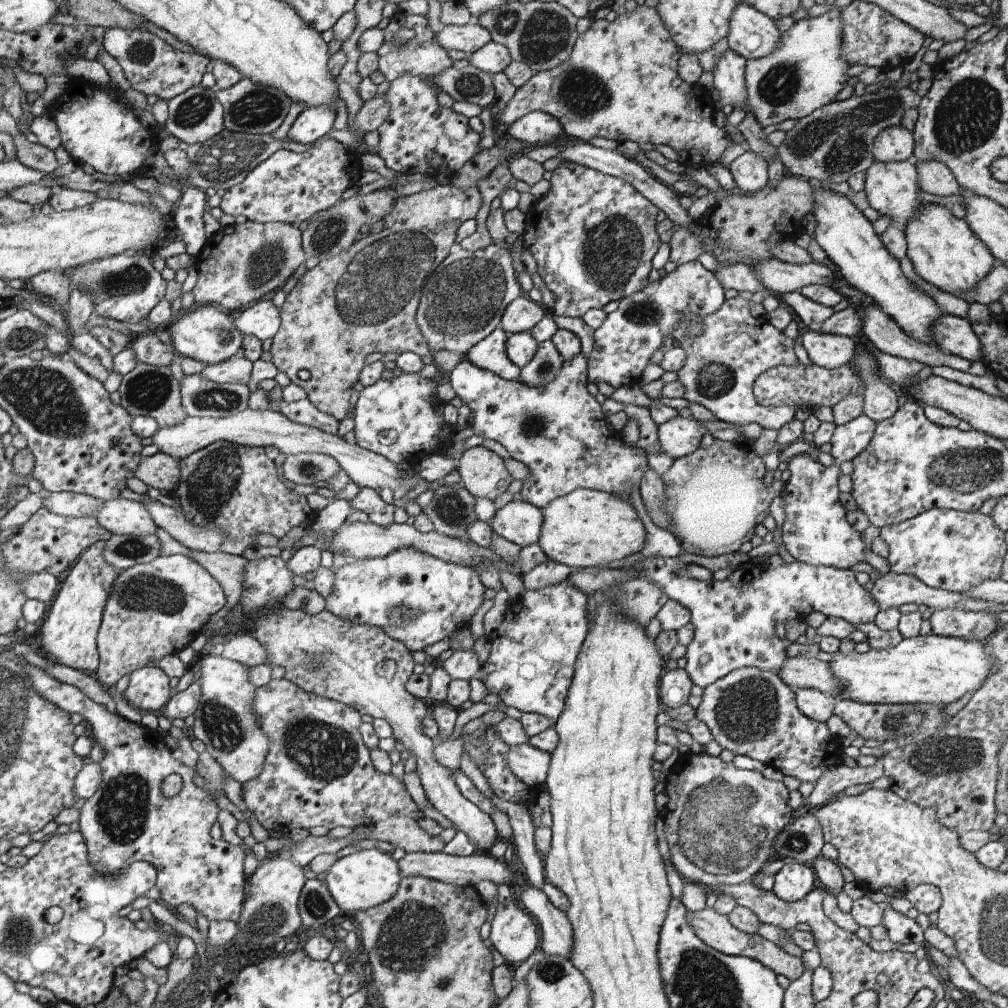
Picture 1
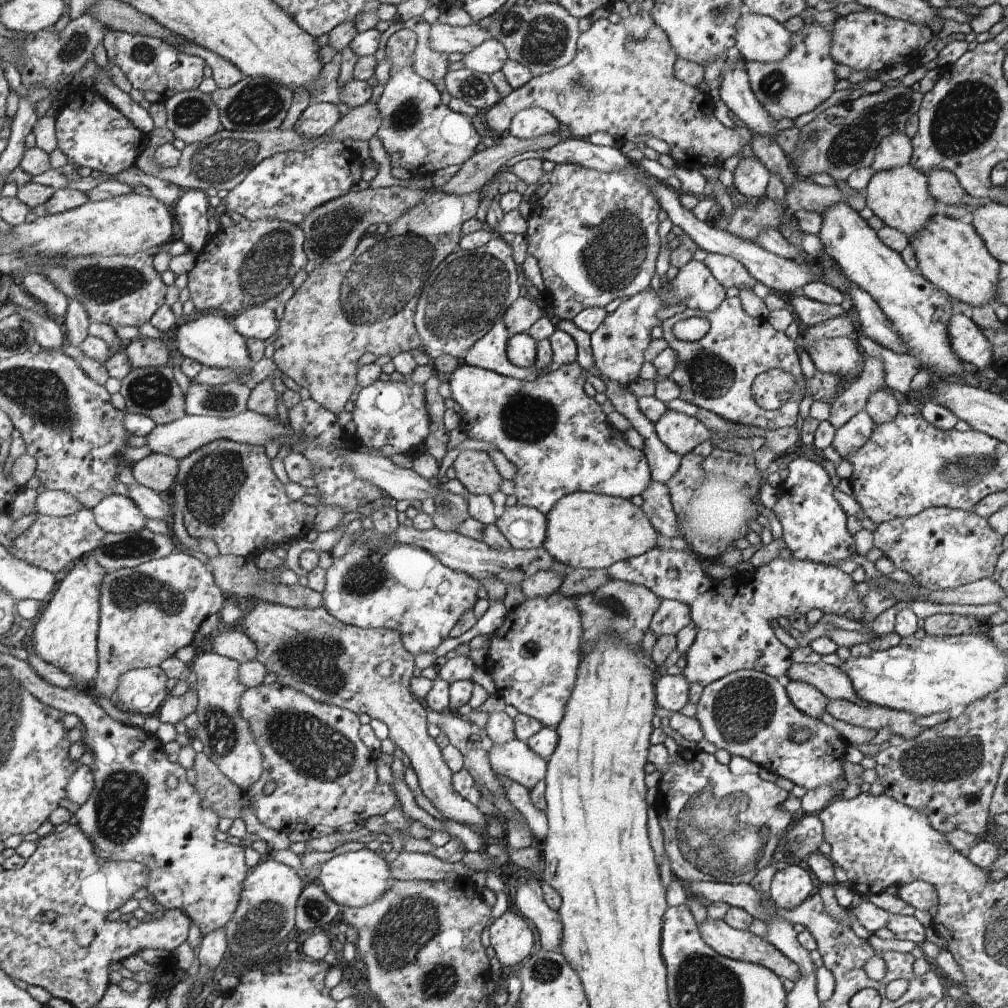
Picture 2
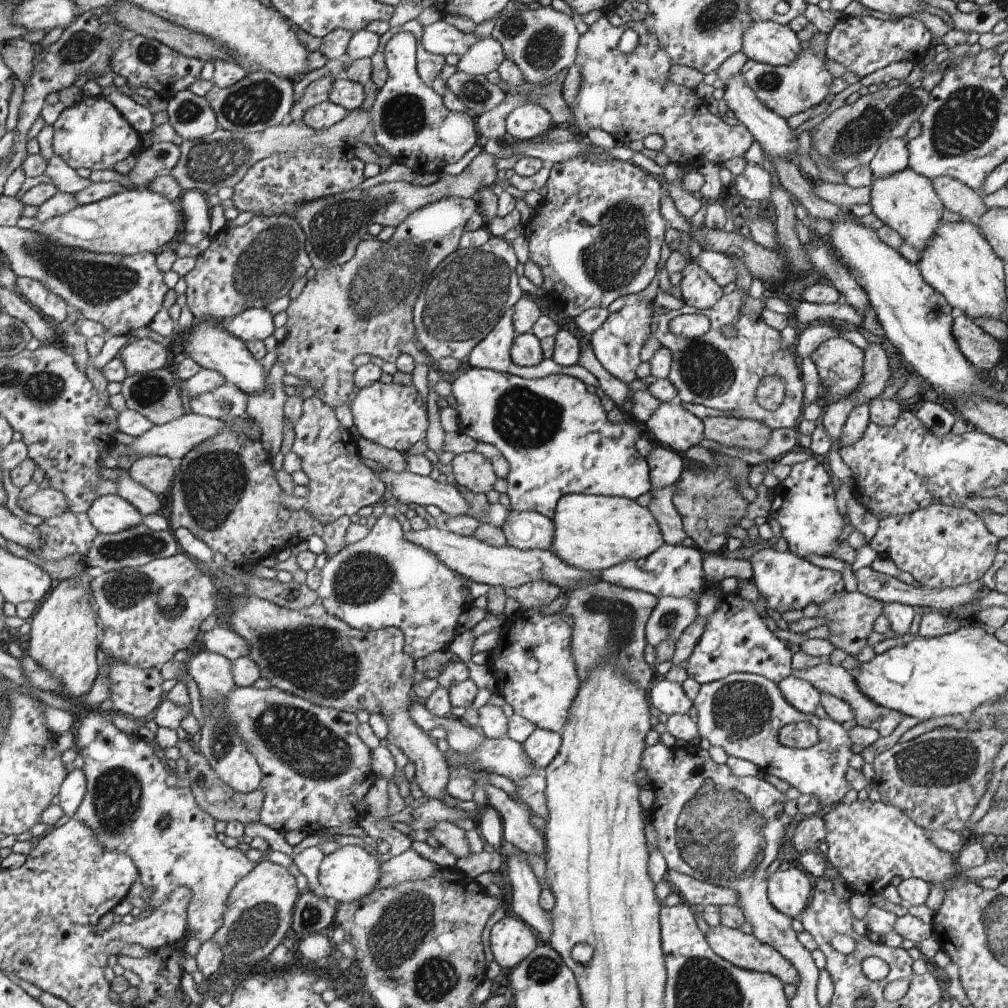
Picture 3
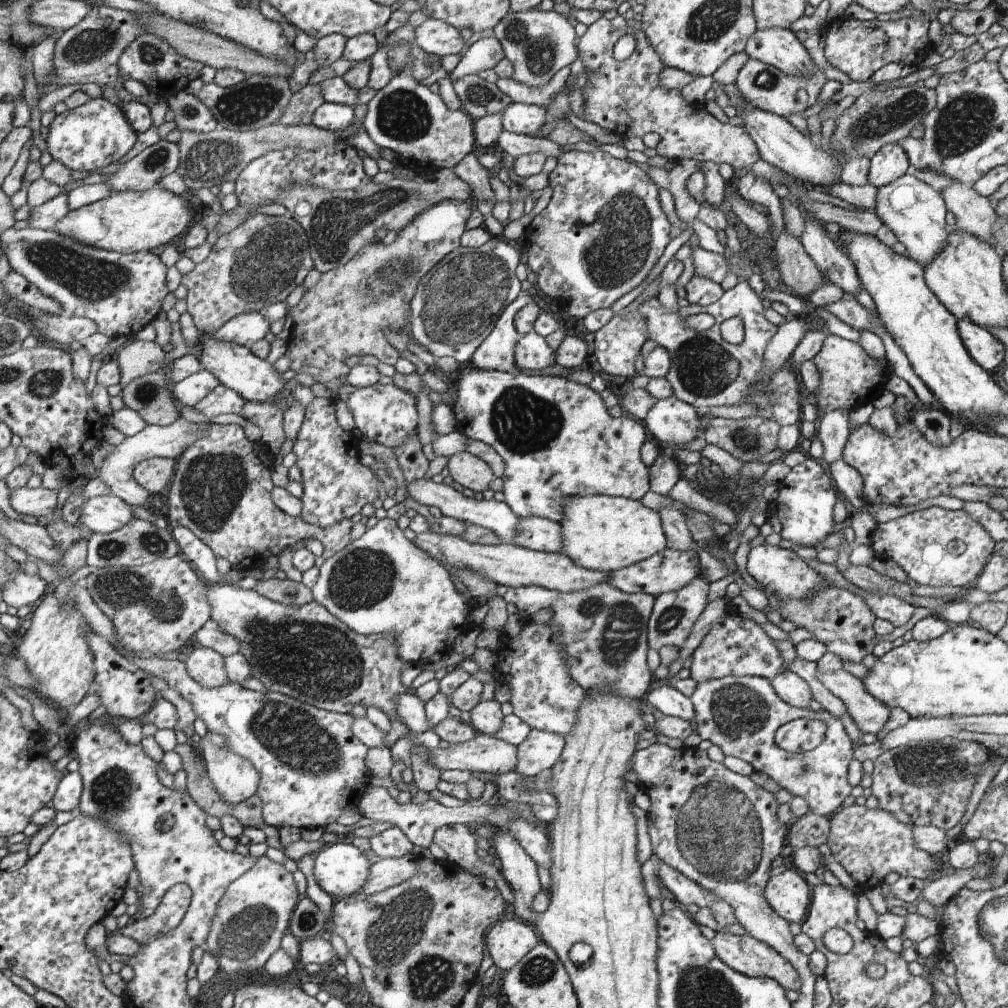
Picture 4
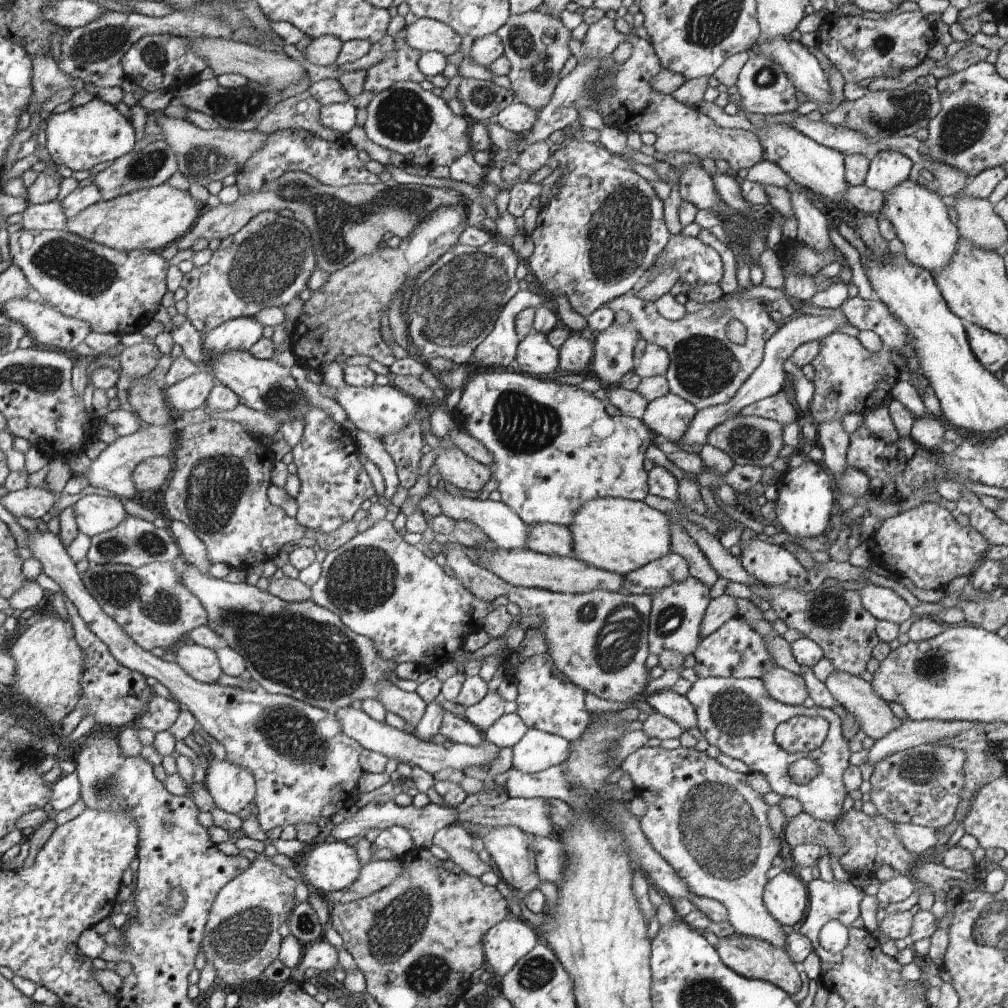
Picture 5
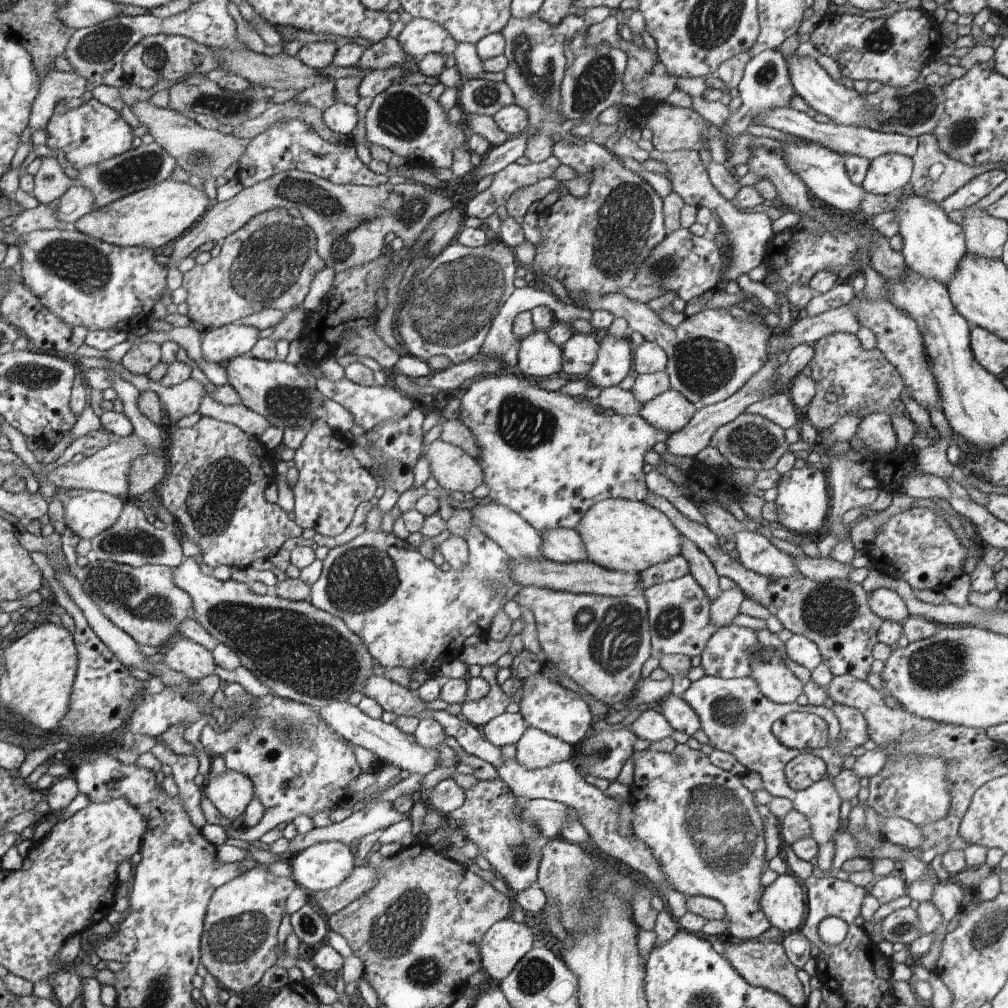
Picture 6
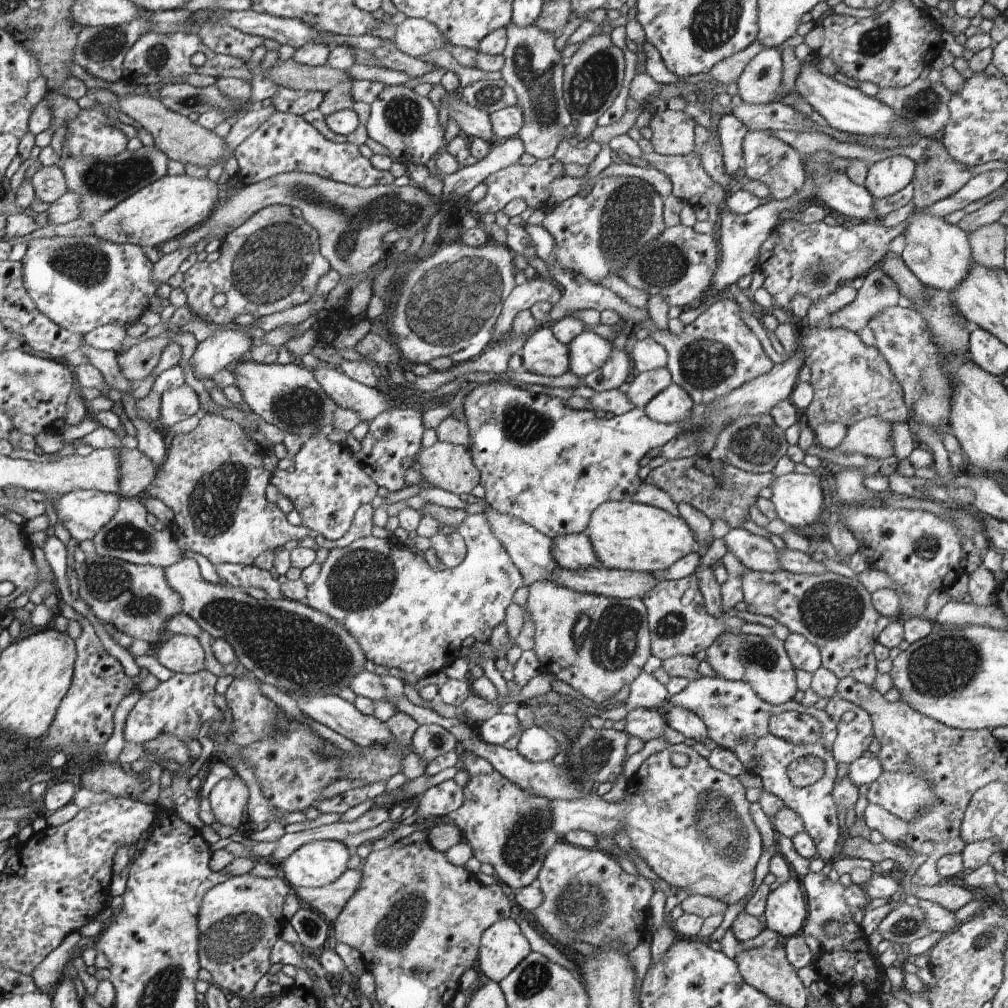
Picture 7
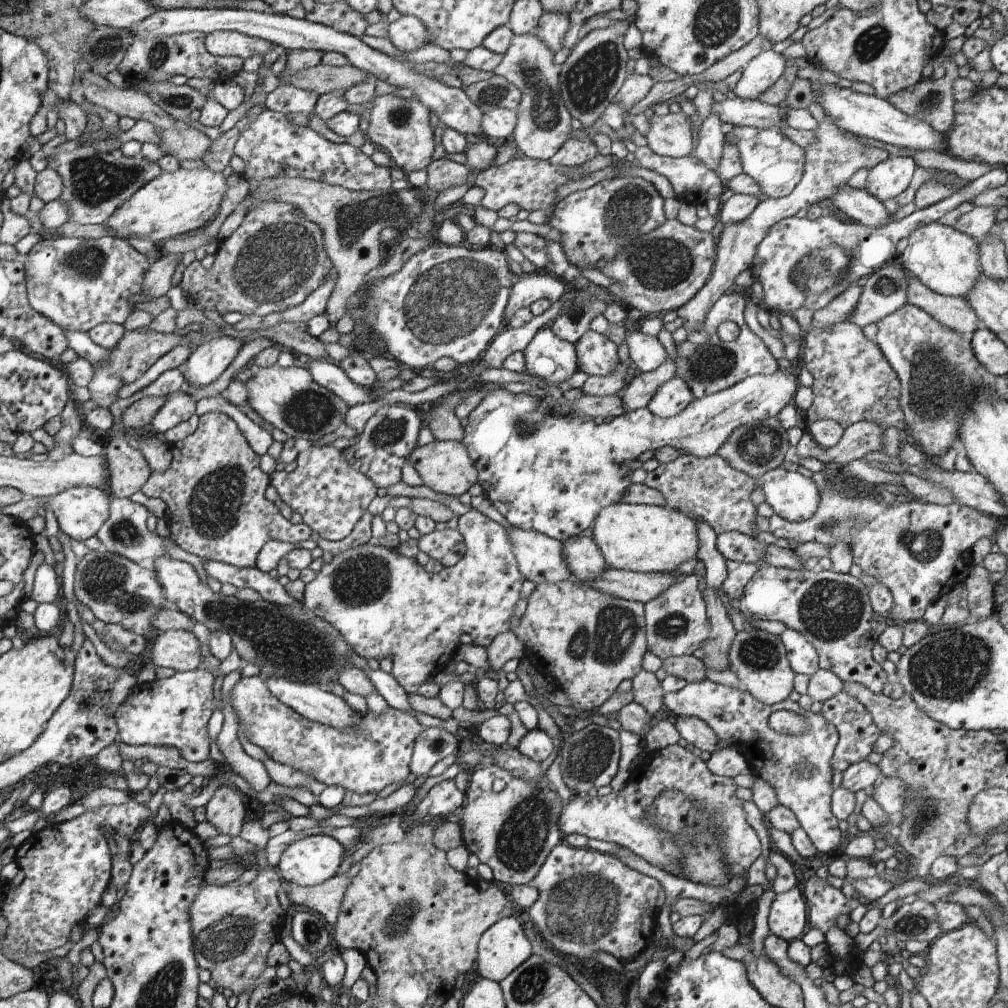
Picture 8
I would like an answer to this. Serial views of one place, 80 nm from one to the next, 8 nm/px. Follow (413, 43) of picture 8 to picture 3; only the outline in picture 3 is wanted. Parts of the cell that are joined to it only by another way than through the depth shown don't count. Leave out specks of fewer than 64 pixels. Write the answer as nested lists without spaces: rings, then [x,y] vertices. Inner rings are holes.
[[[442,18],[423,28],[422,46],[432,54],[466,54],[470,47],[478,41],[474,33],[458,30],[453,24]]]

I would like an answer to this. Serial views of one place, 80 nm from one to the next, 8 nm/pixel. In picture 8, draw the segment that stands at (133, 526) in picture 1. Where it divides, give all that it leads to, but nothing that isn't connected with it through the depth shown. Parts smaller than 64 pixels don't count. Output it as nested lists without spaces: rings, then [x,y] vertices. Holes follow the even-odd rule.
[[[72,487],[39,502],[40,507],[54,512],[59,530],[83,542],[102,528],[111,508],[110,496],[98,487]]]

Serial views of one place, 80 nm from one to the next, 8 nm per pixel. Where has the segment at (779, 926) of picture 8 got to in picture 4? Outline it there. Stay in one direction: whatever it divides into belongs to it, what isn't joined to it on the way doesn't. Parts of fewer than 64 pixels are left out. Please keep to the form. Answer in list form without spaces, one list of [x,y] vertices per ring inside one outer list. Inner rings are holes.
[[[790,867],[768,879],[765,897],[776,914],[789,923],[800,922],[811,903],[811,887],[803,874]]]

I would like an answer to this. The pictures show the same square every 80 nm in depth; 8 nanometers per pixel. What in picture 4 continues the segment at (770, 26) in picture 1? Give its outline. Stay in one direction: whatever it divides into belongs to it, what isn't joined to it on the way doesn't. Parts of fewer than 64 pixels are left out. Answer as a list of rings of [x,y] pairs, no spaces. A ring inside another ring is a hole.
[[[756,29],[746,43],[745,53],[750,59],[775,66],[789,75],[818,72],[806,48],[790,29]]]

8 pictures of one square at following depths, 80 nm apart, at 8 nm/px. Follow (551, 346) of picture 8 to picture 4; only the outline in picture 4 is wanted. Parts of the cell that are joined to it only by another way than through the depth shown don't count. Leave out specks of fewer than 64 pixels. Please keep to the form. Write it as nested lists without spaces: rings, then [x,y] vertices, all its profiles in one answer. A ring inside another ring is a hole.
[[[532,330],[520,337],[515,346],[515,363],[520,370],[539,374],[555,362],[555,352],[548,346],[547,339]]]

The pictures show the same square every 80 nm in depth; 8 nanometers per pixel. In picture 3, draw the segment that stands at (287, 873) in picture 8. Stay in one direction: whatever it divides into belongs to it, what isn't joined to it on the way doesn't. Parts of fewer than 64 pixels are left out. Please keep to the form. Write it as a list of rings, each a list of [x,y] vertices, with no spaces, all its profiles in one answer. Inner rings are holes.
[[[358,845],[341,846],[334,853],[326,855],[319,868],[319,882],[329,900],[340,903],[353,903],[367,897],[376,890],[382,877],[382,864],[376,856],[368,854]]]

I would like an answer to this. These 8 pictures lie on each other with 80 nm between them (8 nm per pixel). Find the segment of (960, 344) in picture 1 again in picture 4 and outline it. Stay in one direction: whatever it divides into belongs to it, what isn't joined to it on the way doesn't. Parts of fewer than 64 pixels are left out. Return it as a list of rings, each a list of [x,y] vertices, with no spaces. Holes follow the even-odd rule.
[[[964,318],[957,319],[957,329],[968,354],[984,370],[997,371],[1004,364],[1006,347],[986,327]]]

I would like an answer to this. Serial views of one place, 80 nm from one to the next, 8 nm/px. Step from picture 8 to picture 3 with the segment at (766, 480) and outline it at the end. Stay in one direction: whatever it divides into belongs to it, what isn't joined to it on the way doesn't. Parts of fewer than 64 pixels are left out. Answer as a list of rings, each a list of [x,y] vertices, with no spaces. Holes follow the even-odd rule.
[[[817,456],[792,465],[787,478],[774,488],[774,495],[776,500],[770,513],[781,526],[779,536],[786,540],[788,550],[795,555],[804,558],[810,554],[832,556],[840,545],[845,544],[844,541],[840,543],[840,534],[847,523],[846,516],[840,515],[836,507],[834,488]]]

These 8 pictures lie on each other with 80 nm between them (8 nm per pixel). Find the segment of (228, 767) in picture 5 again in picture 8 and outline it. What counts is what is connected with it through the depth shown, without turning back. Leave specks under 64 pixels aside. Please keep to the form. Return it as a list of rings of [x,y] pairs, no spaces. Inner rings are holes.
[[[230,784],[219,786],[205,807],[206,821],[213,824],[220,834],[228,834],[231,838],[240,834],[246,808],[238,788]]]

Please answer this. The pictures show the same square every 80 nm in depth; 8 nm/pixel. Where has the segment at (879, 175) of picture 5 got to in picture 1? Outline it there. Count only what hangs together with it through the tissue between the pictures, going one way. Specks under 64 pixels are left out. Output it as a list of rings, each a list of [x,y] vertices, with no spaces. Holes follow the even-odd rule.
[[[896,125],[888,127],[875,138],[871,150],[876,161],[908,161],[913,160],[915,140],[913,131]]]

